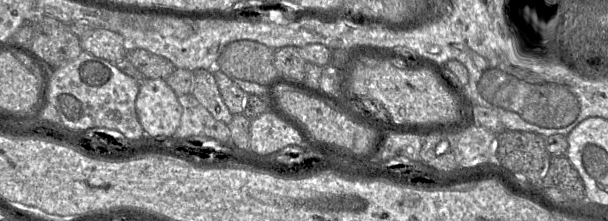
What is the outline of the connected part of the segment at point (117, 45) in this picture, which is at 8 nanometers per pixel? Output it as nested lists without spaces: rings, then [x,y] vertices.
[[[94,28],[91,33],[85,33],[79,39],[83,51],[111,63],[117,63],[126,57],[123,37],[108,29]]]

